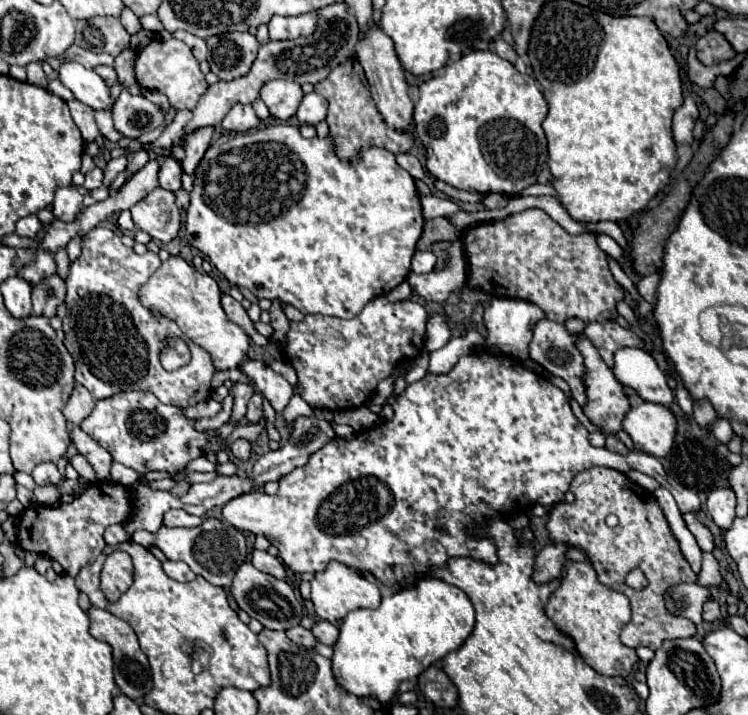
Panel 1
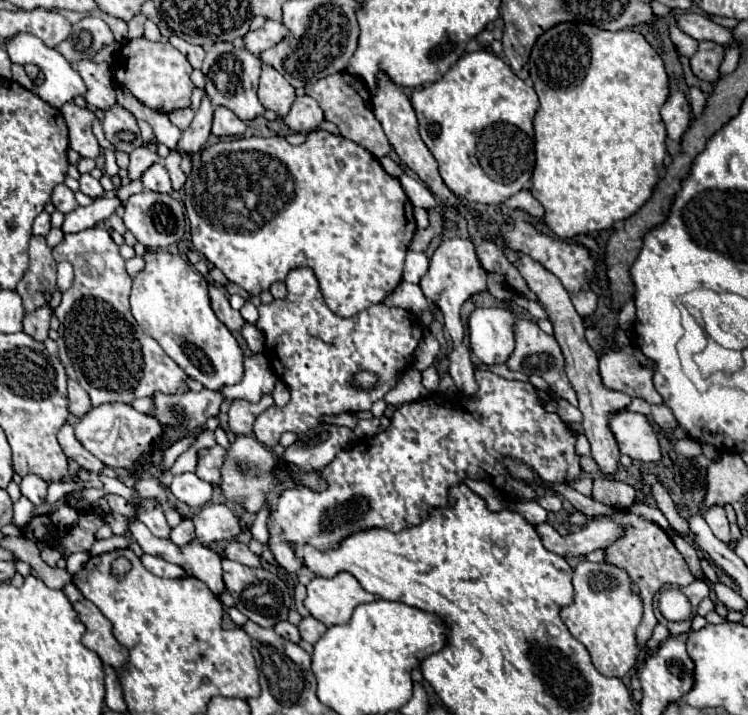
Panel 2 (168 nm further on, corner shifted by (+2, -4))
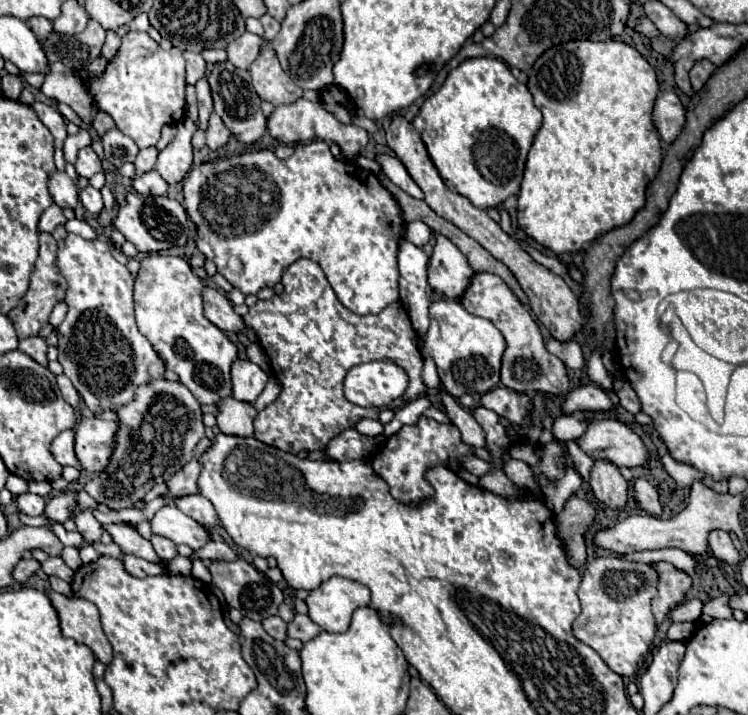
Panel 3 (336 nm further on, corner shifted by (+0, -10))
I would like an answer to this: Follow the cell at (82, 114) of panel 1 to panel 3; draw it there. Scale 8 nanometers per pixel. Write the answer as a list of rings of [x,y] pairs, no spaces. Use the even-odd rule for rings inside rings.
[[[84,147],[78,151],[78,159],[76,159],[74,167],[76,167],[76,173],[86,179],[90,179],[94,173],[102,171],[102,163],[92,147]]]

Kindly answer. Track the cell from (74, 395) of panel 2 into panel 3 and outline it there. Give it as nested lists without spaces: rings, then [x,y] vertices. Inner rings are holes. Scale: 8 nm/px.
[[[58,375],[56,383],[58,383],[58,389],[60,389],[62,397],[66,399],[66,403],[70,403],[72,407],[76,407],[78,401],[80,401],[80,397],[78,397],[78,391],[74,389],[74,385],[70,383],[70,379],[66,375]]]

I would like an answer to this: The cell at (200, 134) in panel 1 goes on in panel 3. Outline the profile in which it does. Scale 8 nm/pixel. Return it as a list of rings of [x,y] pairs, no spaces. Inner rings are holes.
[[[208,63],[206,75],[196,83],[196,97],[198,97],[200,127],[202,127],[202,129],[208,127],[208,117],[210,117],[210,113],[212,113],[212,95],[210,95],[210,87],[208,87],[208,75],[210,75],[212,67],[214,67],[214,63]]]

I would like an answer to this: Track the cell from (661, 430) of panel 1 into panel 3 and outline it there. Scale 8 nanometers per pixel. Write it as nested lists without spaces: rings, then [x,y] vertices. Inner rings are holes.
[[[592,419],[582,437],[574,439],[594,461],[610,461],[616,467],[638,467],[646,461],[642,439],[622,421]]]

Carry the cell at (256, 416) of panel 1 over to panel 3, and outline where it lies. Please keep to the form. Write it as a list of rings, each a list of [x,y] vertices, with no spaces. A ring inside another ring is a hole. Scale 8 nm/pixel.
[[[232,397],[222,399],[216,403],[218,413],[216,413],[216,423],[222,433],[226,435],[238,435],[238,437],[252,437],[254,427],[252,421],[256,417],[256,409],[250,403],[240,403]]]

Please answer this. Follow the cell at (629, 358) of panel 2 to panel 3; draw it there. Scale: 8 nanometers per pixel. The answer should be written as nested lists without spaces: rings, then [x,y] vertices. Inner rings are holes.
[[[596,385],[578,387],[564,395],[564,401],[560,405],[560,413],[570,415],[574,411],[608,411],[612,409],[612,401],[606,391],[602,391]]]

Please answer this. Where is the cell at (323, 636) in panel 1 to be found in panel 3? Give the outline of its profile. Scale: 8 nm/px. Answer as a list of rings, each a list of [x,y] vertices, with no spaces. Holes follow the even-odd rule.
[[[296,613],[294,619],[288,623],[288,637],[294,637],[294,639],[300,639],[302,643],[310,641],[312,637],[316,637],[320,633],[320,627],[308,617],[308,615],[302,615],[302,613]]]

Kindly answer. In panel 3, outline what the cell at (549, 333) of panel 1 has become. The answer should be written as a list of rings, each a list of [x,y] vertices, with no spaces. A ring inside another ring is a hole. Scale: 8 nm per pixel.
[[[474,273],[470,279],[468,289],[460,297],[462,307],[476,315],[484,317],[498,327],[498,331],[506,339],[506,351],[502,357],[502,383],[504,387],[516,393],[552,393],[552,395],[566,395],[568,393],[568,375],[564,363],[552,353],[548,353],[544,345],[544,337],[540,333],[538,323],[526,311],[526,307],[516,299],[510,287],[492,273]]]

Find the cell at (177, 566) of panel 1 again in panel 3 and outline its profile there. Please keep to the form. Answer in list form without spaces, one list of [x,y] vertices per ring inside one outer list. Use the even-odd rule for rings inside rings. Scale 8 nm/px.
[[[124,555],[122,557],[122,563],[124,563],[124,569],[132,575],[132,577],[148,577],[148,575],[162,575],[166,573],[162,567],[158,567],[156,563],[150,563],[150,561],[144,561],[140,557],[134,557],[134,555]]]

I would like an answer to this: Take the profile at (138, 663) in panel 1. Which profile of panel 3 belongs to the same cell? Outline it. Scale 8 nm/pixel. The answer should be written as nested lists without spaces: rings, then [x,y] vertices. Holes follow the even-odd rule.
[[[46,589],[46,595],[58,613],[62,635],[78,643],[86,643],[96,655],[96,659],[108,665],[112,661],[112,645],[102,631],[96,605],[80,597],[66,597],[52,589]]]

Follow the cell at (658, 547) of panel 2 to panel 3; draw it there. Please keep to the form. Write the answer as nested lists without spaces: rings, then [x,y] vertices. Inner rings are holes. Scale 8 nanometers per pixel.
[[[658,563],[656,571],[660,575],[660,583],[658,583],[658,595],[652,601],[652,613],[656,617],[656,623],[662,623],[670,607],[674,607],[684,599],[684,593],[690,589],[692,581],[684,571],[678,571],[668,563]]]

